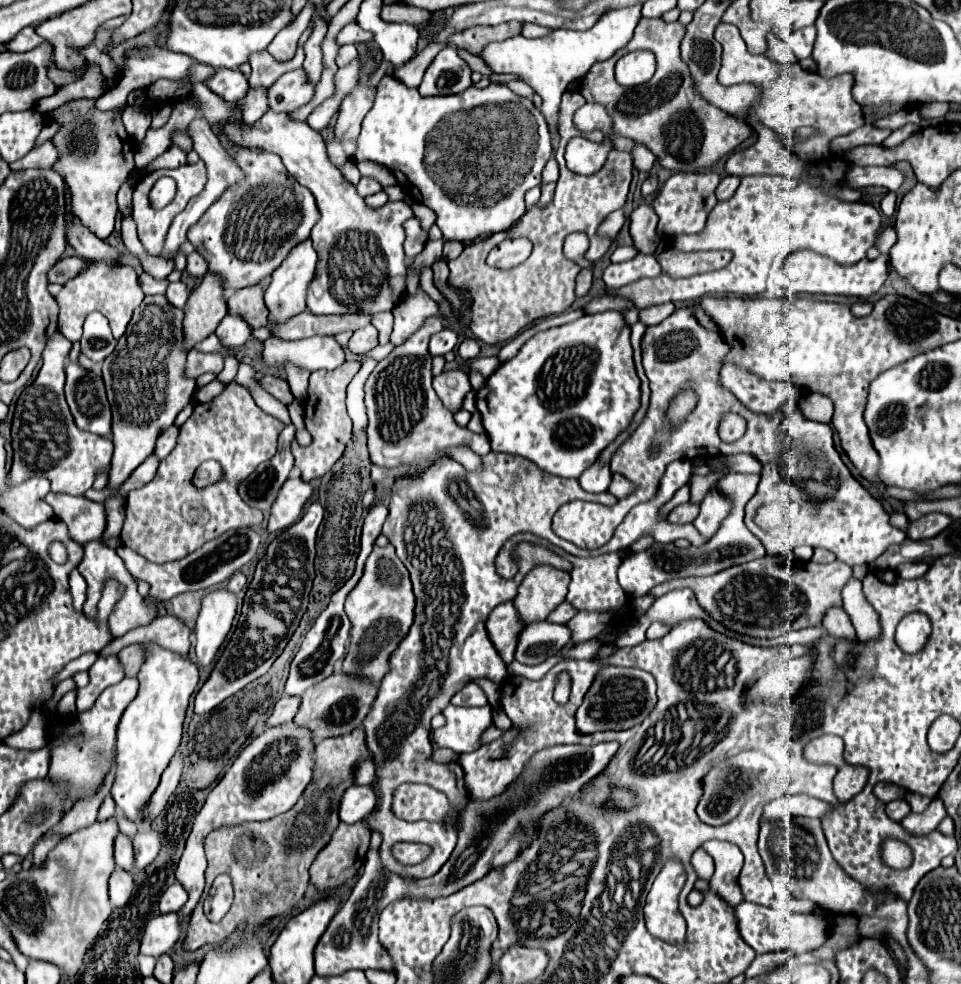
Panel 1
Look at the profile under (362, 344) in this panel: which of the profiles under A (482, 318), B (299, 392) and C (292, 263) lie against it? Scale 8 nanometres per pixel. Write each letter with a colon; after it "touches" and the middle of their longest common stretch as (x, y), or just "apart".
A: apart
B: apart
C: apart

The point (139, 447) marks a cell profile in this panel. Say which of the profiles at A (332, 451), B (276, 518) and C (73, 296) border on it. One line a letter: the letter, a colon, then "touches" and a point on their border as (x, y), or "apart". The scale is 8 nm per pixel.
A: apart
B: apart
C: touches (130, 319)

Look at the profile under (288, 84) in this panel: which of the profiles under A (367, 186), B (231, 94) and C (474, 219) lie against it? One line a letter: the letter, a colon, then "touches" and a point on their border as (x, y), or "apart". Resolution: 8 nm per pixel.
A: apart
B: apart
C: apart

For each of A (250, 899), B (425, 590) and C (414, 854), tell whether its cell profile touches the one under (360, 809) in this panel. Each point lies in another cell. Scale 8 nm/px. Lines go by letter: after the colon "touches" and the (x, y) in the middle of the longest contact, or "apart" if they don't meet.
A: touches (341, 800)
B: touches (375, 804)
C: apart

